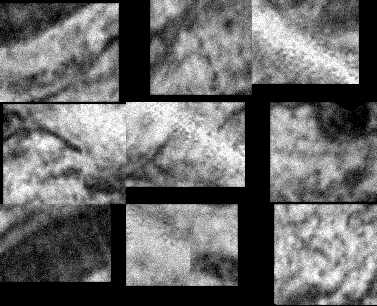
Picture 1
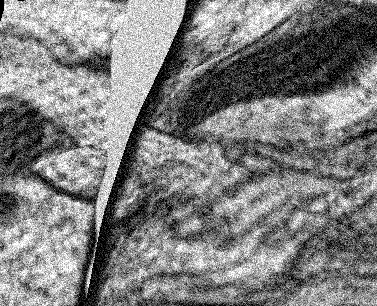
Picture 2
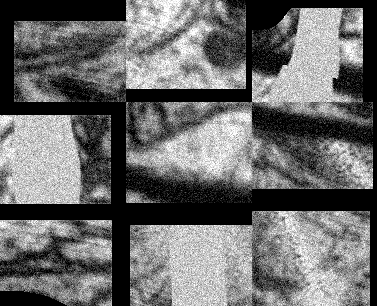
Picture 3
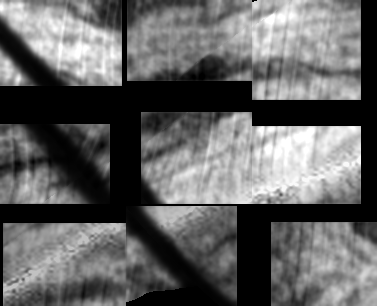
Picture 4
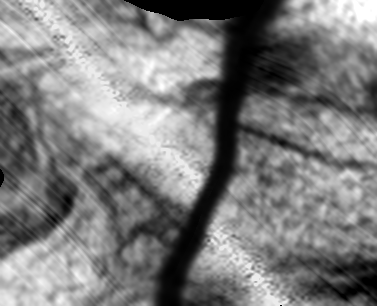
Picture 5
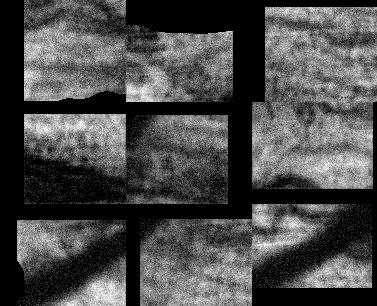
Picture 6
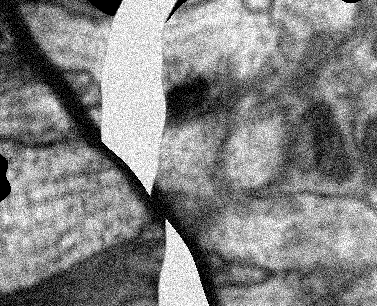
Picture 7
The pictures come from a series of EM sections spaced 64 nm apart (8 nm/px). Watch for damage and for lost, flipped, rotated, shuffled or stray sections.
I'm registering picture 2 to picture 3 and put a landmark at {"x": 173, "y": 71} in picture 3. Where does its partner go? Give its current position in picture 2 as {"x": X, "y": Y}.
{"x": 72, "y": 227}

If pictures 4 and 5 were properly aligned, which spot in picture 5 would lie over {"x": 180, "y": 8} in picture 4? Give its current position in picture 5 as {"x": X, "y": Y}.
{"x": 187, "y": 25}

